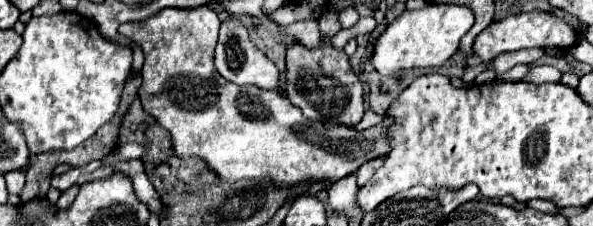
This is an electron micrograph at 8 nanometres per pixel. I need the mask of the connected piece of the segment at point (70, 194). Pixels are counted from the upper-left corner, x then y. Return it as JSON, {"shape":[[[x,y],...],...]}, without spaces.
{"shape":[[[72,185],[70,189],[66,189],[62,195],[60,195],[60,199],[58,199],[58,203],[56,203],[56,207],[58,209],[66,209],[68,205],[72,205],[72,201],[76,199],[76,195],[78,195],[78,185]]]}

